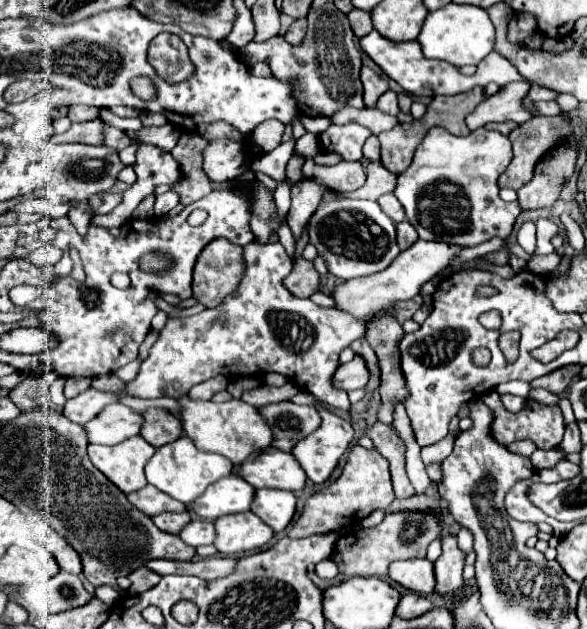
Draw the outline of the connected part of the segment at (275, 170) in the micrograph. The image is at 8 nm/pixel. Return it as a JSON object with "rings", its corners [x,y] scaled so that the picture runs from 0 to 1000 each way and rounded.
{"rings":[[[501,223],[484,226],[484,229],[477,229],[477,232],[470,232],[463,242],[433,251],[433,254],[429,254],[429,270],[443,270],[443,273],[457,277],[457,280],[463,280],[470,289],[474,289],[474,286],[487,286],[484,267],[487,267],[487,258],[494,254],[497,245],[501,245]]]}

